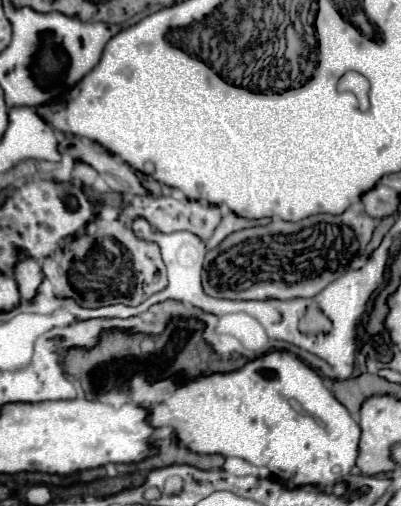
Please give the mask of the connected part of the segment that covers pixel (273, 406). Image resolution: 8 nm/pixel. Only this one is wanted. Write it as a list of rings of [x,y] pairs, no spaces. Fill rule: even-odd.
[[[268,352],[252,362],[248,362],[244,368],[236,370],[236,372],[228,372],[228,374],[212,374],[208,378],[198,378],[194,382],[186,382],[180,384],[176,378],[170,380],[160,380],[160,382],[148,382],[144,374],[136,372],[130,380],[128,380],[128,390],[132,394],[132,400],[142,404],[144,408],[148,408],[152,414],[148,418],[148,422],[154,428],[162,428],[162,426],[174,426],[176,434],[180,438],[180,444],[186,446],[192,452],[198,454],[222,454],[226,458],[236,456],[236,458],[244,458],[246,462],[254,464],[254,466],[266,466],[274,476],[282,478],[282,480],[294,480],[296,486],[328,486],[328,484],[336,484],[336,482],[344,482],[348,486],[348,482],[344,480],[348,474],[352,474],[352,470],[356,468],[356,456],[358,456],[358,442],[360,442],[360,426],[358,422],[350,416],[350,412],[332,396],[332,392],[326,388],[323,378],[315,371],[306,366],[298,356],[290,354],[290,352]]]

